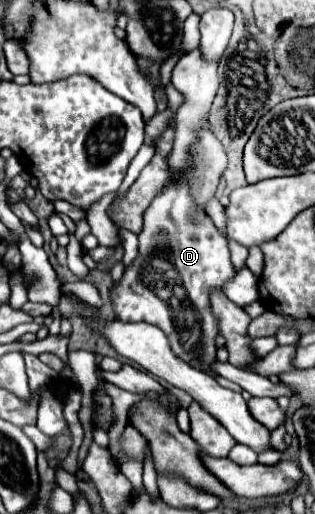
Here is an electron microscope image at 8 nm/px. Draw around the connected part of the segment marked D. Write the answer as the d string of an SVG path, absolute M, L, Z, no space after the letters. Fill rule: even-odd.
M199 50L185 54L171 74L173 86L183 94L183 104L175 114L175 138L167 156L171 180L155 196L143 214L143 230L137 234L139 250L131 266L125 268L119 284L111 288L115 318L123 322L149 322L159 326L169 338L177 358L211 376L211 364L217 360L215 338L219 320L211 310L211 290L223 290L233 280L229 240L213 224L207 212L191 196L189 180L193 170L193 144L205 130L205 120L219 88L217 64L203 62Z

